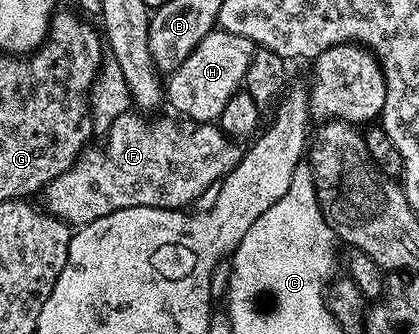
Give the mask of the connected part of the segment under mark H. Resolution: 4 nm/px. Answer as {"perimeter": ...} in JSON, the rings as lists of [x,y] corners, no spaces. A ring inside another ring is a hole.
{"perimeter":[[[221,30],[210,32],[204,42],[200,42],[200,46],[196,46],[196,50],[192,50],[184,62],[180,62],[178,69],[169,73],[164,84],[164,96],[168,104],[178,111],[175,113],[179,117],[187,120],[217,121],[229,99],[243,87],[255,47],[251,40],[240,34]]]}

